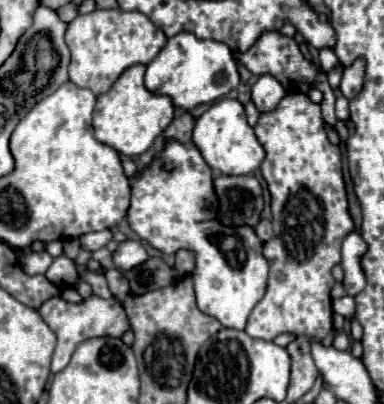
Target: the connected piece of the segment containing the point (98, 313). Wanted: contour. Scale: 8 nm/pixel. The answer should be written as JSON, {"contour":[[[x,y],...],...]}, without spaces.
{"contour":[[[92,295],[90,299],[84,299],[84,303],[68,303],[64,299],[50,299],[46,301],[38,313],[42,315],[44,323],[56,333],[58,337],[58,343],[56,343],[56,349],[52,353],[52,373],[58,373],[62,371],[68,363],[70,363],[70,357],[74,353],[74,349],[86,341],[86,339],[92,339],[92,337],[102,337],[102,335],[108,335],[108,337],[122,337],[122,333],[126,329],[130,329],[130,323],[128,323],[128,317],[126,317],[126,311],[124,307],[112,297],[112,299],[102,299],[102,297],[96,297]]]}

